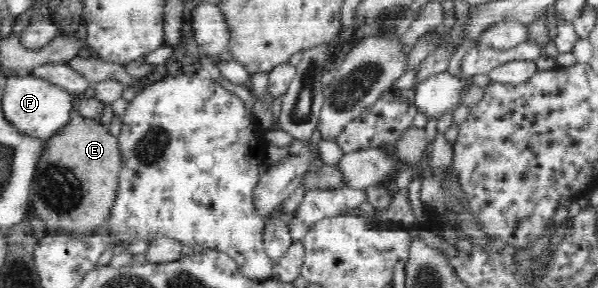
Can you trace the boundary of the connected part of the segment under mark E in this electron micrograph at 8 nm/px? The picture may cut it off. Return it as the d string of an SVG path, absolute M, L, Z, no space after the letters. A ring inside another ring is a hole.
M72 112L69 122L46 143L36 166L35 182L33 182L33 210L41 220L45 220L51 228L49 233L73 235L93 235L109 216L113 206L113 194L117 192L117 178L121 172L121 155L118 138L109 133L108 126L97 120L88 119Z

